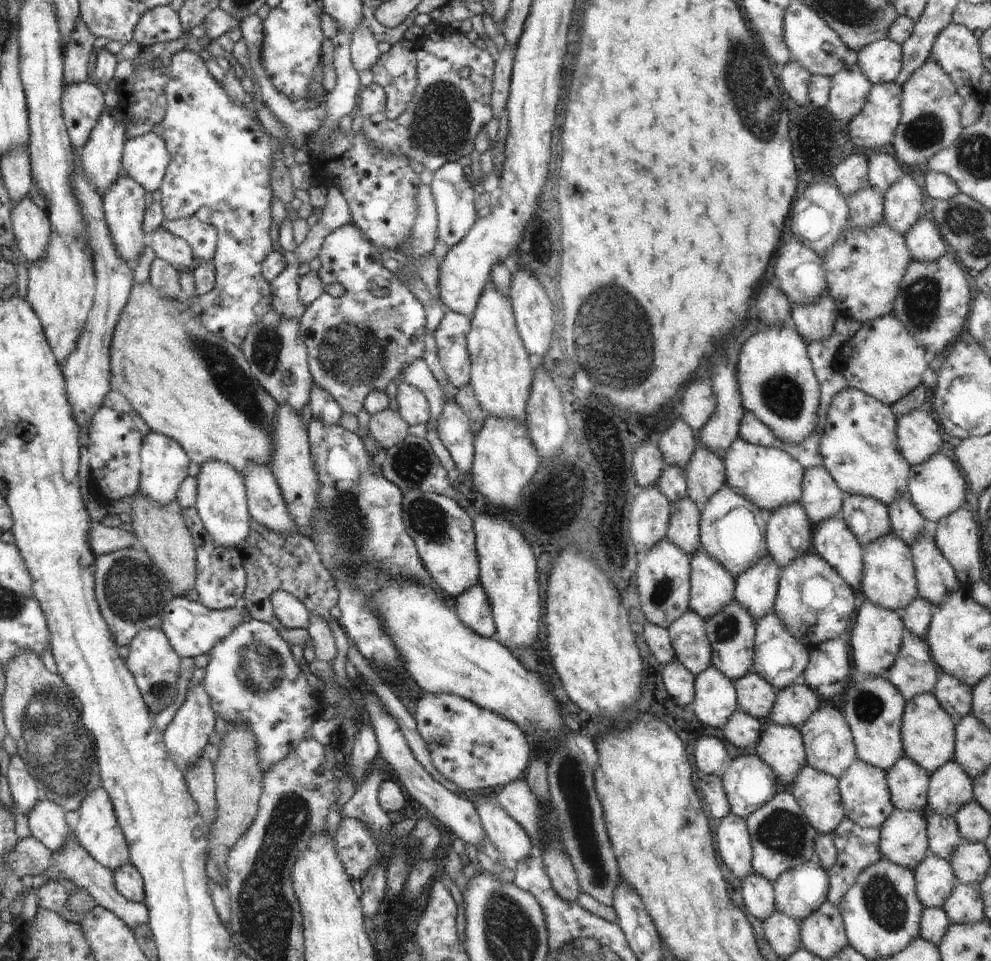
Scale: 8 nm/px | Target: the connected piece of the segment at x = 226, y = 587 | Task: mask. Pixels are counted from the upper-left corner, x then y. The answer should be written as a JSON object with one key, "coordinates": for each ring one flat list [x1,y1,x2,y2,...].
{"coordinates":[[196,507,183,508,183,517,187,521,188,530,191,532,197,554,197,567,195,576,195,588,198,592,198,602,213,611,231,609,240,604,241,596,247,585,247,572,242,564,240,551,234,548,216,546,213,538,205,530,202,519,199,517]]}

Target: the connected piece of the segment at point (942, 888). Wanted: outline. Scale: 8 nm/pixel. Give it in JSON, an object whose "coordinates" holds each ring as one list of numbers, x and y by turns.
{"coordinates":[[927,850,924,860,915,868,915,889,924,907,943,907,953,888,960,882,948,861]]}

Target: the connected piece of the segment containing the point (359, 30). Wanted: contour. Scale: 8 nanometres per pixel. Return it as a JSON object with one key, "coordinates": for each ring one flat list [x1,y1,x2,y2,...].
{"coordinates":[[362,18,351,32,351,59,357,72,374,68,381,55,377,43,370,27]]}

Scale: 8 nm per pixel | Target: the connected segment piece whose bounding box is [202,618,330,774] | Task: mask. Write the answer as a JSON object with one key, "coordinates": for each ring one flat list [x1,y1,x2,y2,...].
{"coordinates":[[250,619,239,624,224,640,212,647,210,662,205,667,206,673,202,684,210,697,210,704,215,716,221,716,228,723,242,721,256,735,257,755,263,774,273,765,279,763,301,740,312,737,312,725,324,710,324,705,330,700,330,691,320,693,314,691,305,674,293,661,291,646,280,636,270,624]]}

